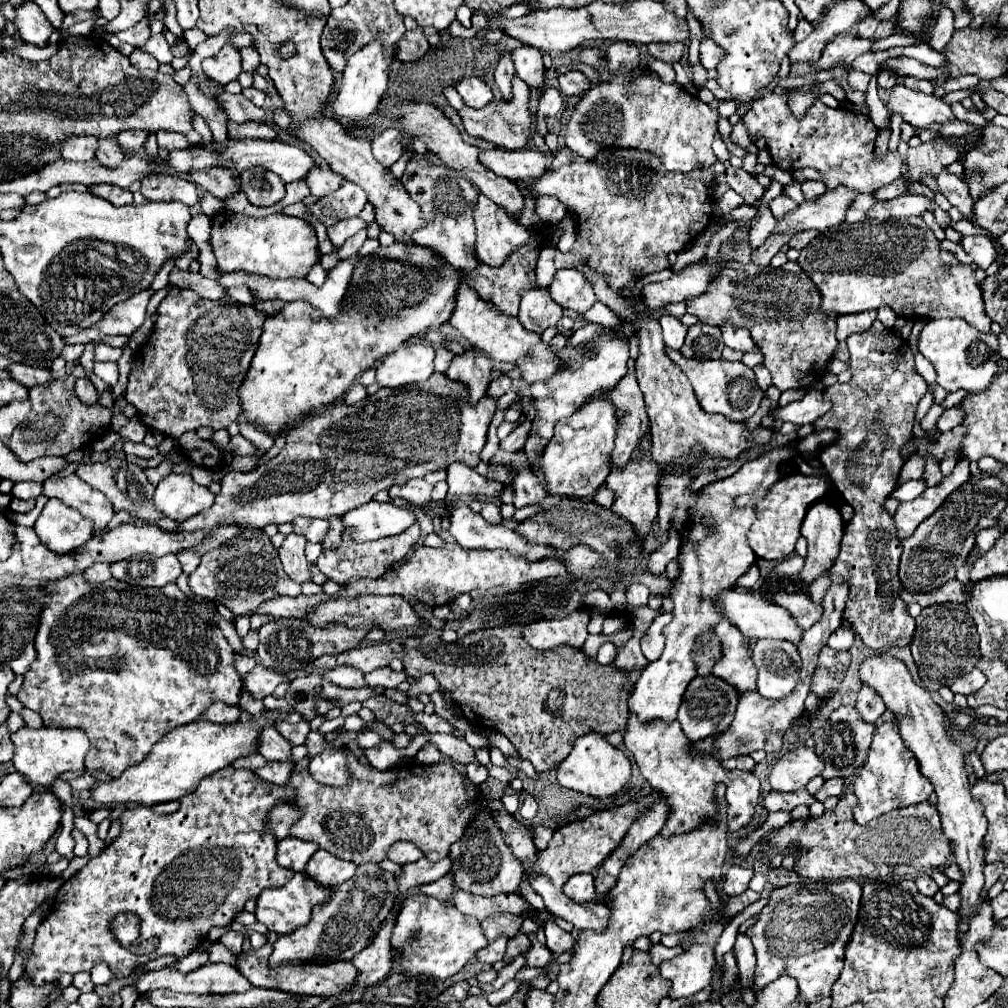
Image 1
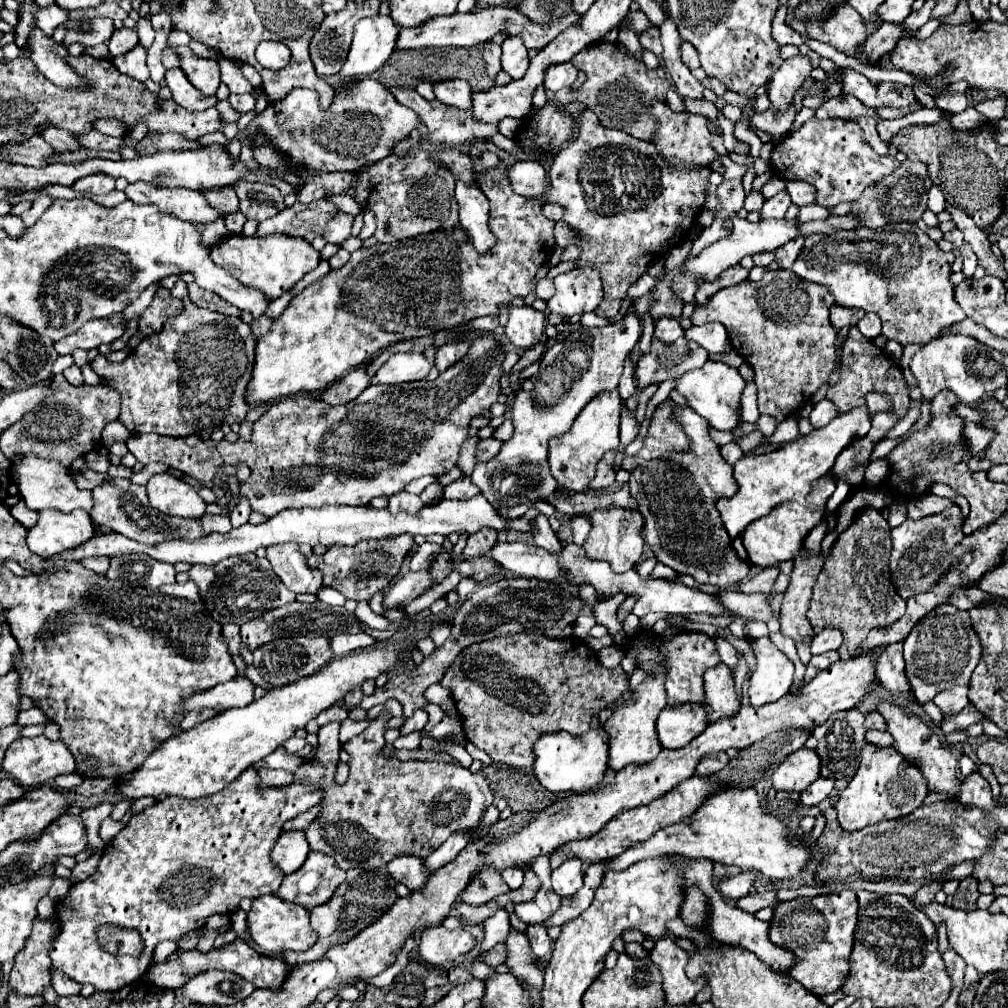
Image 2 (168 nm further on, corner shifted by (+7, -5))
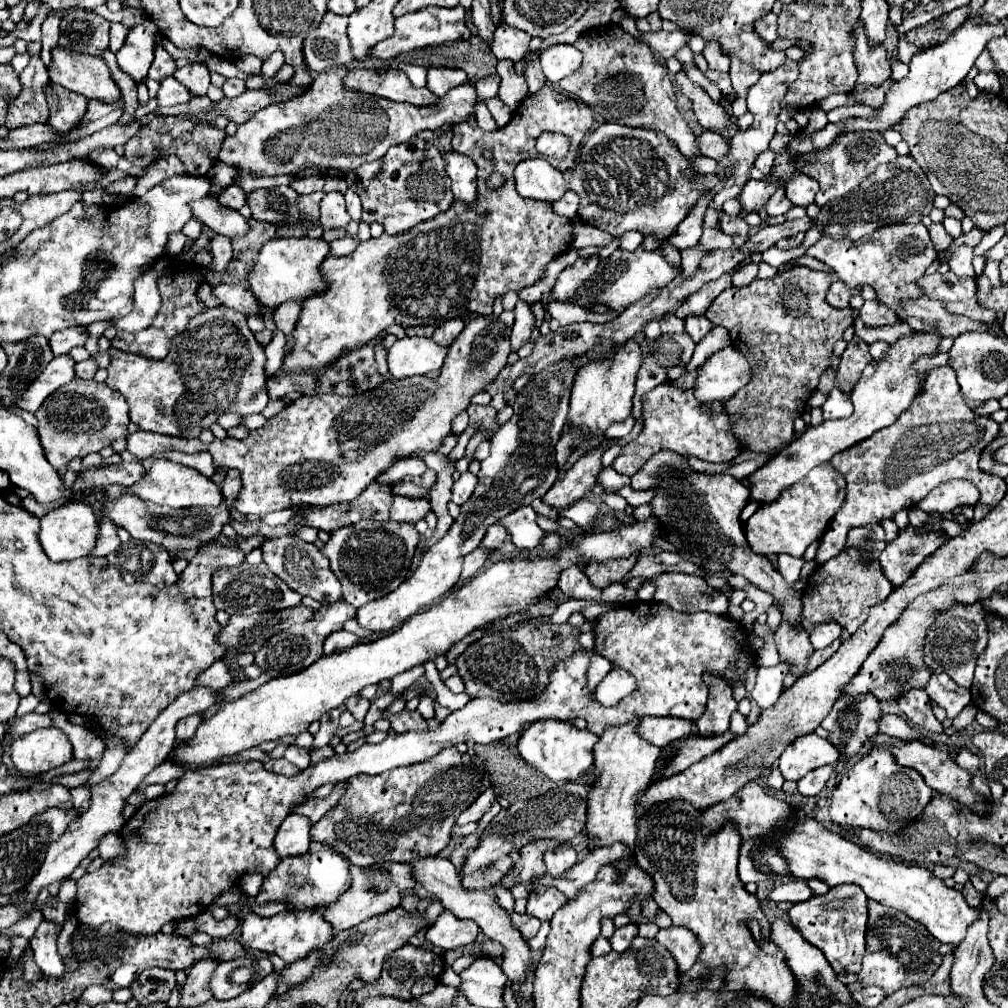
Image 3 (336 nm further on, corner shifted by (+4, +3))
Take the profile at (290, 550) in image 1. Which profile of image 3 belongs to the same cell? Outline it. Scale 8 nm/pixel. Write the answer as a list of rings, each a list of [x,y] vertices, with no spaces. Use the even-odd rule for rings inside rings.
[[[283,536],[273,538],[271,542],[265,542],[263,548],[263,562],[295,592],[301,596],[309,596],[321,604],[333,604],[341,600],[341,584],[335,578],[335,574],[329,568],[329,560],[319,552],[315,544],[307,544],[301,538],[295,536]]]

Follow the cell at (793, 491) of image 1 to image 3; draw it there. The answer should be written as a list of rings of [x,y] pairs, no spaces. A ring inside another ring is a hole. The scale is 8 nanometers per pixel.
[[[829,462],[813,468],[807,478],[779,494],[775,502],[765,502],[759,510],[745,522],[745,534],[751,548],[757,554],[771,556],[771,554],[789,554],[789,556],[803,556],[807,546],[823,536],[827,524],[833,516],[841,510],[845,502],[845,478]]]

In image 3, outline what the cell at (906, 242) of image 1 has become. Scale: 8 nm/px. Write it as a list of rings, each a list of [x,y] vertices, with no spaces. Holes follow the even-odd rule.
[[[891,224],[875,230],[875,234],[851,242],[851,240],[831,240],[821,238],[807,250],[809,256],[831,266],[839,280],[843,280],[851,288],[859,288],[871,284],[877,290],[877,300],[897,310],[903,298],[919,298],[923,292],[917,288],[915,280],[925,274],[925,270],[935,262],[937,252],[929,238],[927,228],[919,224]]]

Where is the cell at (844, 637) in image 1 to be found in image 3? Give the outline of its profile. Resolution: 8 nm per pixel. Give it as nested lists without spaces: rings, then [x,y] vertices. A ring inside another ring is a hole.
[[[827,622],[827,624],[817,624],[813,628],[813,632],[809,634],[809,640],[813,644],[813,648],[827,648],[833,640],[837,640],[841,636],[843,628],[837,622]]]

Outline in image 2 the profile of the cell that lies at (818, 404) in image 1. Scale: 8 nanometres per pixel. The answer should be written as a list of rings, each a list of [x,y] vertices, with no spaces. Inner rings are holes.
[[[822,400],[822,402],[818,402],[814,408],[812,408],[812,412],[810,412],[810,416],[808,416],[808,420],[810,420],[810,424],[814,426],[814,428],[822,428],[822,426],[826,426],[832,418],[836,418],[836,406],[830,402],[830,400]]]

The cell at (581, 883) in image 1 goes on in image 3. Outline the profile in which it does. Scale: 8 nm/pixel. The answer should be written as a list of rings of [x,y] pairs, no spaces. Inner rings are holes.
[[[563,842],[553,850],[547,850],[545,854],[545,866],[551,876],[561,876],[565,874],[573,864],[577,862],[577,852],[571,844]]]

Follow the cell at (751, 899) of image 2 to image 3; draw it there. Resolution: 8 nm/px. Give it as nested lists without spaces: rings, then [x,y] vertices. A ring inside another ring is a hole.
[[[791,880],[789,884],[781,884],[771,892],[773,902],[787,902],[789,900],[793,904],[809,900],[813,896],[815,896],[815,892],[807,886],[805,880]]]

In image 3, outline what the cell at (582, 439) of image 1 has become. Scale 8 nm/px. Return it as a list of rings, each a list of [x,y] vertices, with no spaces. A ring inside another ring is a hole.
[[[627,340],[625,344],[617,346],[615,354],[611,358],[599,358],[599,362],[589,362],[579,370],[575,378],[575,388],[571,388],[571,408],[567,420],[573,424],[573,430],[555,445],[555,461],[559,469],[567,464],[567,458],[571,454],[571,444],[577,444],[577,436],[585,436],[581,432],[581,424],[593,428],[609,428],[613,422],[621,422],[631,414],[631,398],[635,394],[635,376],[641,366],[641,346],[635,340]]]

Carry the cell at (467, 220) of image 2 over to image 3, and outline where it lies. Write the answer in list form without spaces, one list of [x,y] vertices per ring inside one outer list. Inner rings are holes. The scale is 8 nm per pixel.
[[[455,150],[443,152],[443,160],[445,160],[447,176],[453,180],[455,200],[473,204],[477,200],[477,178],[475,178],[477,166],[475,166],[475,162]]]

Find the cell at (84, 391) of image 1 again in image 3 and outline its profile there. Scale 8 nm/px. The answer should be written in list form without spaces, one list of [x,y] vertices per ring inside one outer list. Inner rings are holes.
[[[89,358],[89,360],[79,362],[79,364],[75,366],[75,376],[77,376],[77,378],[85,378],[85,380],[89,380],[89,378],[93,378],[93,376],[95,376],[95,372],[97,372],[97,370],[99,370],[97,362],[95,362],[93,358]]]

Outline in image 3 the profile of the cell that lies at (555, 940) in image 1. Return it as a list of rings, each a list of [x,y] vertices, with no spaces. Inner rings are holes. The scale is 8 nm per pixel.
[[[511,914],[511,922],[515,922],[515,926],[519,926],[519,932],[523,934],[523,938],[533,938],[539,932],[541,922],[529,914]]]

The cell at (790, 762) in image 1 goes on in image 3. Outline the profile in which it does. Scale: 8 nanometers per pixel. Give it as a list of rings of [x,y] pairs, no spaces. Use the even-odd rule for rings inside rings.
[[[811,732],[799,736],[785,748],[785,754],[779,758],[779,768],[785,780],[801,780],[807,772],[825,764],[835,764],[837,760],[839,750],[829,740]]]

